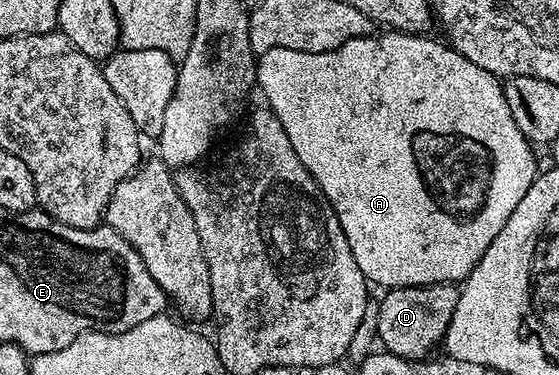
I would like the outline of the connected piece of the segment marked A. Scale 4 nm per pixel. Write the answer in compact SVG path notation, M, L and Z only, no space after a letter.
M399 32L399 69L383 69L375 61L375 53L359 53L359 61L335 61L335 49L325 51L327 61L317 59L319 77L327 77L327 69L335 69L335 77L351 77L351 93L359 93L359 85L367 85L367 101L383 101L383 109L367 109L367 117L345 117L345 119L323 119L325 129L345 129L351 133L351 151L335 149L335 157L306 155L307 169L314 175L315 181L323 189L335 208L339 222L349 239L353 257L357 265L367 276L368 282L384 285L384 290L405 288L406 285L433 285L443 282L462 283L475 270L476 265L494 244L502 229L506 228L514 211L525 199L537 176L535 153L527 142L525 134L519 130L515 117L511 114L511 105L503 94L503 85L498 76L482 69L469 59L462 57L450 44L430 41L427 35L412 35Z

